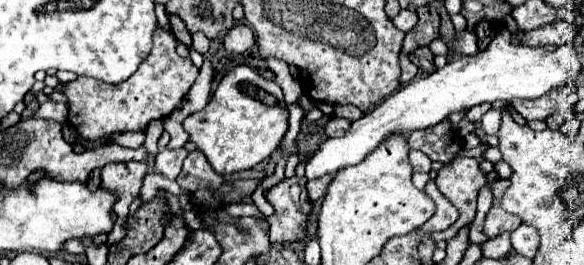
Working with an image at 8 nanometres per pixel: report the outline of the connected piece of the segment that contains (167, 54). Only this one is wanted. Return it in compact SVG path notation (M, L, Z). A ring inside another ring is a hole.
M162 27L156 29L152 43L154 47L138 71L120 85L104 85L102 81L86 81L86 77L78 77L66 85L56 87L56 91L66 95L68 121L84 139L94 141L112 133L144 131L150 121L168 117L184 99L198 77L198 69L190 59L182 59L176 53L176 39Z

